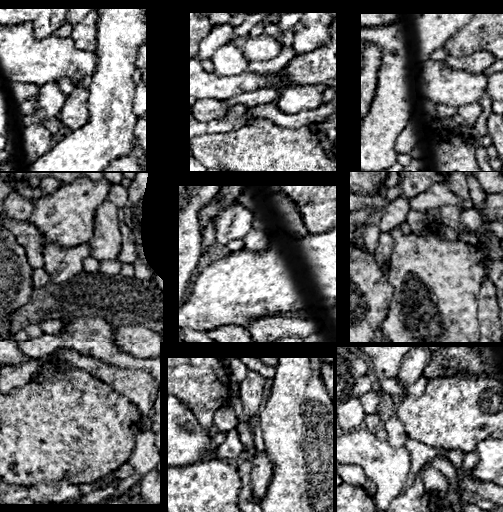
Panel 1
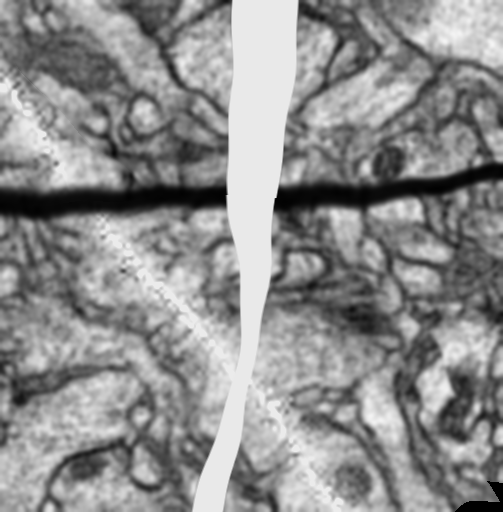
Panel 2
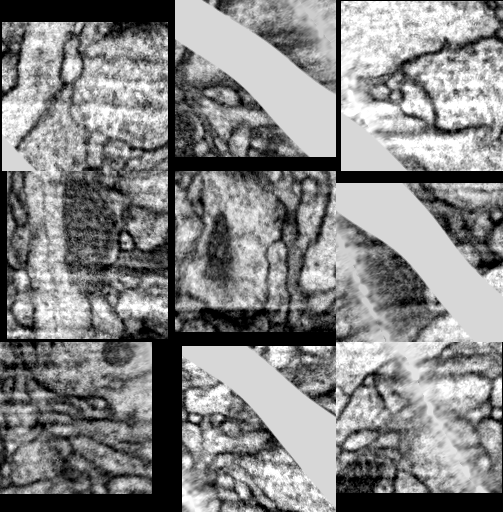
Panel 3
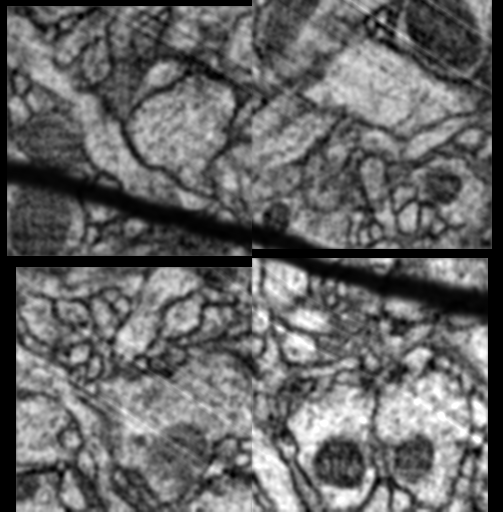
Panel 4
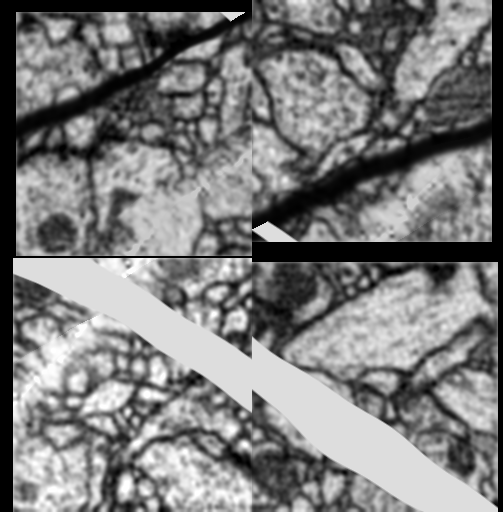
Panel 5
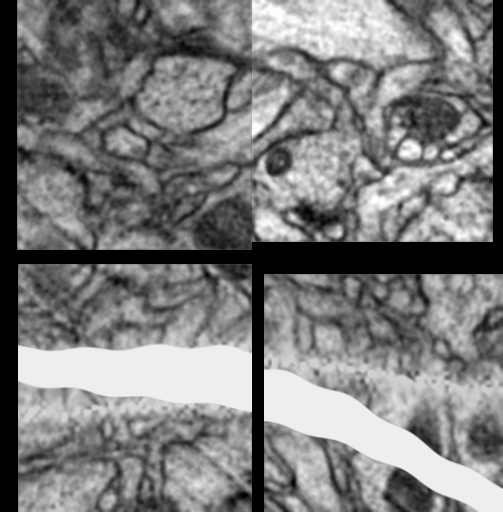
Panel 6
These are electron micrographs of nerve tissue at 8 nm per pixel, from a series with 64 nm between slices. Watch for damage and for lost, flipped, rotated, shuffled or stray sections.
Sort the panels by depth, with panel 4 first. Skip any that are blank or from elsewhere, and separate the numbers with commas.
4, 2, 5, 6, 1, 3

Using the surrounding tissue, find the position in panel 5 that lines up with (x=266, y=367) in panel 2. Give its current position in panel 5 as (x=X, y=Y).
(x=20, y=459)

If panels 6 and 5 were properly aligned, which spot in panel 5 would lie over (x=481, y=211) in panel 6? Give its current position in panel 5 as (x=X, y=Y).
(x=25, y=68)

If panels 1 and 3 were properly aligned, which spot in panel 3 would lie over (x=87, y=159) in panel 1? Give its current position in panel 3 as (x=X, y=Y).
(x=16, y=123)

